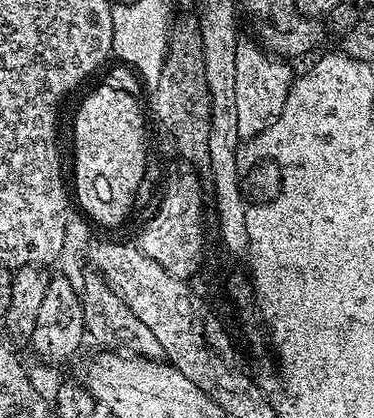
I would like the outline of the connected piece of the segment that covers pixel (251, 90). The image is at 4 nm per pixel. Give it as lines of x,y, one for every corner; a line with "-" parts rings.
241,41
237,45
237,133
240,140
257,137
281,117
281,109
285,109
293,82
291,67
287,63
290,62
268,53
258,42

